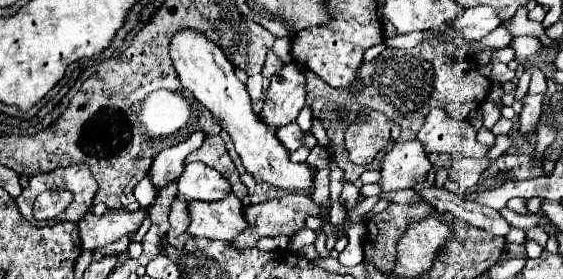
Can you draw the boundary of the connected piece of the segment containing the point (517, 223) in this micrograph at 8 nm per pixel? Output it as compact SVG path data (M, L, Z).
M507 207L502 208L500 210L500 214L506 219L506 221L515 228L520 228L525 231L529 230L534 226L540 226L541 220L536 215L525 215L517 213L513 210L510 210Z

